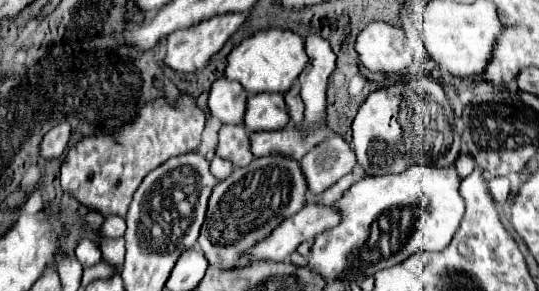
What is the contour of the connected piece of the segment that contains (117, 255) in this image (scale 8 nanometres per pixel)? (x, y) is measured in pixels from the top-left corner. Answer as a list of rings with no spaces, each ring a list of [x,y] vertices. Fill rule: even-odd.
[[[103,239],[101,241],[101,251],[103,251],[103,261],[109,263],[109,265],[115,265],[115,267],[121,267],[123,265],[123,257],[125,257],[125,245],[123,245],[123,239]]]

